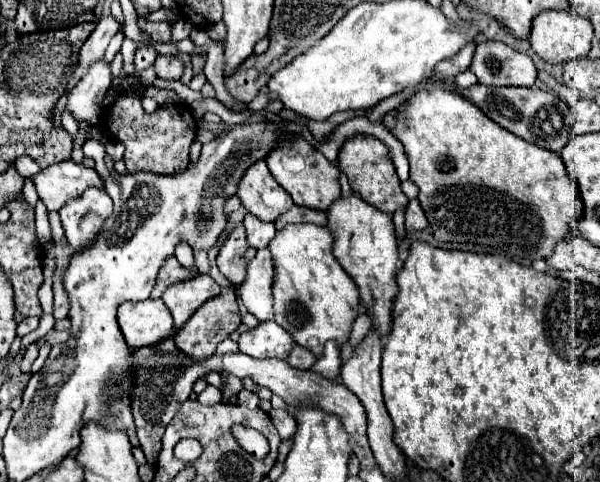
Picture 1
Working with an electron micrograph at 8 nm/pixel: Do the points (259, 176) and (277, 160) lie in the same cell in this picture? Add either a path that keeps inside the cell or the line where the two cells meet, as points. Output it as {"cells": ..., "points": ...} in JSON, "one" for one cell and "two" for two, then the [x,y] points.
{"cells":"two","points":[[265,160],[273,179],[289,193],[294,204]]}

